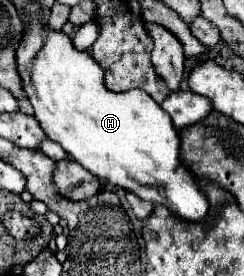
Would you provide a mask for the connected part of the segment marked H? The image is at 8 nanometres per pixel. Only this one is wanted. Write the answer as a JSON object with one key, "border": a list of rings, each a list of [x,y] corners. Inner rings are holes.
{"border":[[[29,16],[23,36],[17,44],[17,70],[23,90],[33,106],[33,116],[39,122],[45,136],[57,142],[75,162],[79,162],[91,174],[121,186],[143,200],[167,206],[175,216],[183,220],[201,220],[207,214],[207,198],[195,184],[191,172],[179,162],[179,136],[169,114],[143,90],[129,90],[123,94],[111,92],[103,84],[103,68],[89,52],[81,52],[73,46],[65,32],[51,30]]]}

